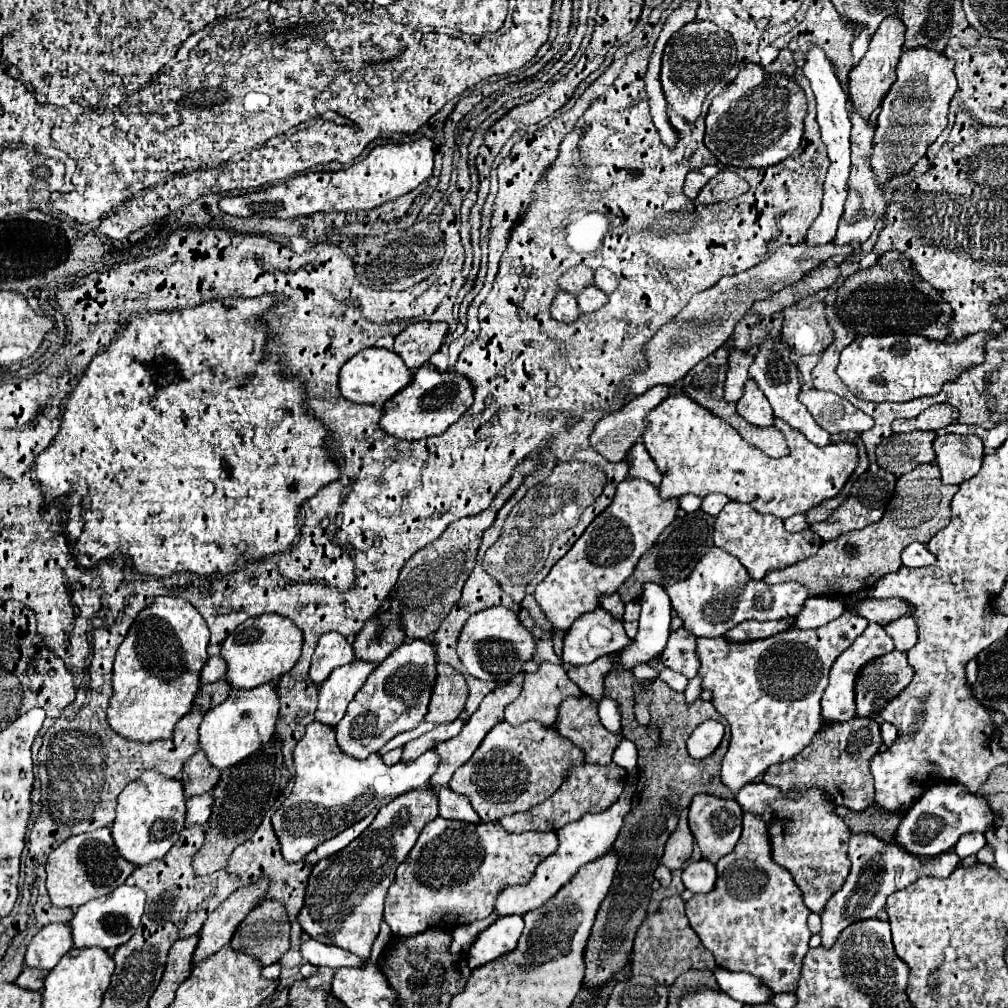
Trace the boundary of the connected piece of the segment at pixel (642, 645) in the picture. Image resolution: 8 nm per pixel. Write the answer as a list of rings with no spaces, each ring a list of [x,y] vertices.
[[[645,584],[639,602],[639,632],[635,640],[621,650],[623,668],[633,668],[637,662],[647,662],[659,656],[669,638],[671,602],[665,588],[659,584]]]

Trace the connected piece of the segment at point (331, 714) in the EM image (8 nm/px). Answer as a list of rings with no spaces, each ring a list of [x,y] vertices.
[[[357,660],[353,664],[335,668],[319,686],[319,706],[315,710],[315,720],[327,726],[335,726],[343,718],[347,704],[365,684],[373,668],[375,664],[359,664]]]

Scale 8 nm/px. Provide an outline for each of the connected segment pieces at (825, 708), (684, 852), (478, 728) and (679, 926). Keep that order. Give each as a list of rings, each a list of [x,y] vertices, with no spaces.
[[[869,624],[867,630],[859,636],[859,640],[855,640],[851,644],[851,648],[847,648],[831,666],[831,674],[829,674],[829,686],[821,698],[821,716],[829,722],[845,722],[845,720],[851,720],[855,716],[855,692],[853,692],[853,686],[855,686],[855,672],[859,672],[859,668],[863,664],[867,664],[867,660],[873,660],[875,656],[883,656],[887,652],[891,652],[895,646],[893,646],[893,640],[885,634],[883,626],[879,624]]]
[[[687,808],[681,812],[679,824],[677,824],[675,832],[669,836],[669,840],[665,844],[665,852],[661,856],[661,864],[665,864],[671,870],[681,868],[683,862],[693,852],[693,836],[691,836],[691,830],[687,826],[687,812],[689,812]]]
[[[521,684],[497,686],[493,692],[489,692],[489,694],[483,698],[483,702],[481,702],[481,706],[477,708],[477,712],[473,712],[473,716],[467,720],[467,724],[463,726],[463,730],[461,730],[455,738],[451,738],[451,740],[447,740],[447,742],[441,742],[441,744],[437,744],[437,746],[433,748],[433,750],[439,754],[439,766],[437,766],[437,772],[429,778],[429,786],[431,786],[431,788],[447,786],[447,784],[449,784],[453,772],[455,772],[459,766],[463,766],[463,764],[471,758],[471,754],[473,754],[473,752],[477,750],[477,746],[481,744],[483,736],[495,726],[495,722],[501,722],[501,720],[503,720],[503,708],[509,704],[509,700],[515,700],[515,696],[519,696],[519,688],[521,688]]]
[[[679,896],[665,898],[657,912],[651,912],[645,916],[641,926],[637,928],[633,952],[631,952],[631,976],[647,974],[655,978],[659,984],[671,986],[679,974],[697,968],[697,970],[713,970],[717,964],[709,952],[703,950],[703,954],[695,956],[695,952],[701,948],[701,942],[697,934],[691,930],[687,916],[685,916],[685,902]]]

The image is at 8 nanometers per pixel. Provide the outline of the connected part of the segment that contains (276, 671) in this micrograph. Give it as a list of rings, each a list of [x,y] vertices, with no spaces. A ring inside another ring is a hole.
[[[261,614],[239,624],[221,644],[221,658],[227,662],[225,680],[233,690],[257,688],[261,684],[277,682],[283,674],[287,674],[301,652],[303,634],[289,620],[279,614]]]

